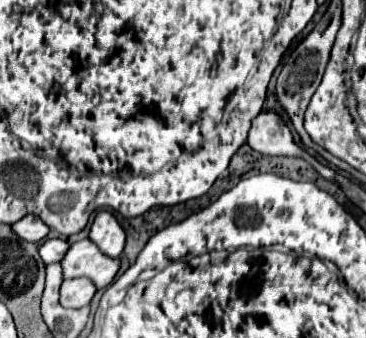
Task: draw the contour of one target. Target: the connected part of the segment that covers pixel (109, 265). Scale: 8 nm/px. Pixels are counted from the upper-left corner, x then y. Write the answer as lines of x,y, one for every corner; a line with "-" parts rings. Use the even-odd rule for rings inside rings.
83,239
69,247
61,261
61,267
63,279
87,277
95,283
97,289
103,289
113,281
115,273
119,271
119,259
103,255
89,239

